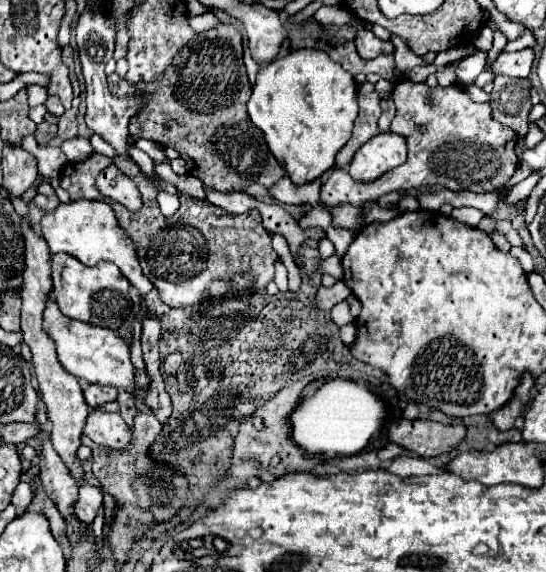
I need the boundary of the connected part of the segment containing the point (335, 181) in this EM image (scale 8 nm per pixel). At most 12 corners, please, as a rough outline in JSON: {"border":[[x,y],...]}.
{"border":[[394,86],[406,164],[372,182],[334,168],[322,208],[436,184],[494,192],[516,134],[458,86]]}

